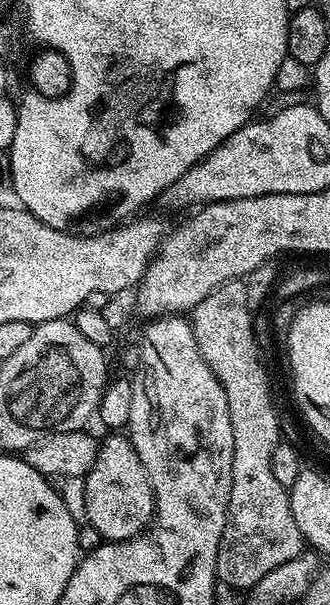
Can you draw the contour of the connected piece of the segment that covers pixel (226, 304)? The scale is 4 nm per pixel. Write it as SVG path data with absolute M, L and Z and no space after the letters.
M229 279L219 285L191 312L191 322L199 353L217 374L223 393L227 393L227 409L231 413L231 433L235 441L231 461L231 497L229 512L223 525L223 537L217 554L217 578L229 587L248 589L271 569L279 569L306 550L305 538L291 513L286 487L275 481L271 469L271 453L282 442L281 423L269 388L269 375L257 348L253 332L253 315L249 312L250 288L241 279Z

